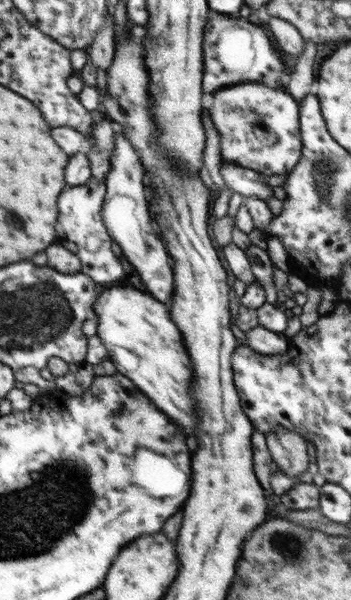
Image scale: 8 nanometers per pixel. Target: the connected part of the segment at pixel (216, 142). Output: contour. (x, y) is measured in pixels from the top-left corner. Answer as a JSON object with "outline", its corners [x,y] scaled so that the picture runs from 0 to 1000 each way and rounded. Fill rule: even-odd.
{"outline":[[[575,178],[575,207],[587,217],[587,245],[575,260],[584,292],[595,292],[598,298],[610,302],[610,308],[621,312],[621,318],[644,318],[652,315],[627,290],[627,228],[621,228],[621,215],[610,212],[604,198],[598,198],[598,185],[593,180]]]}

